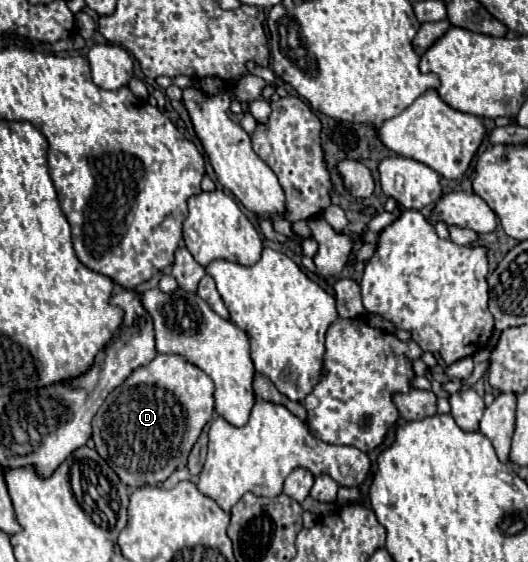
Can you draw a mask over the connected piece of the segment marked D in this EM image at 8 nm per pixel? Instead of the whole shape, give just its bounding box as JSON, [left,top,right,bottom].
[92,354,214,488]

